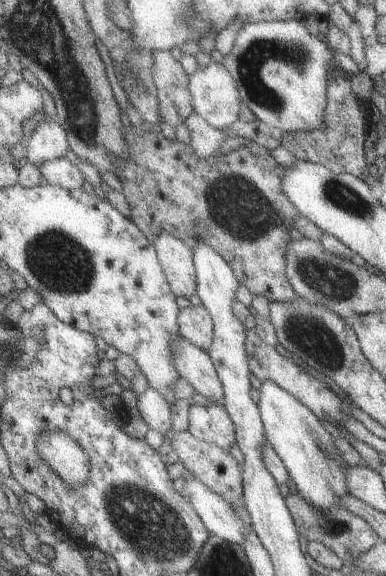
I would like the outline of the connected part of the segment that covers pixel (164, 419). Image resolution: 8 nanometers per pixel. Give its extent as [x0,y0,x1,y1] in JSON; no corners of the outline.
[139,387,173,435]

